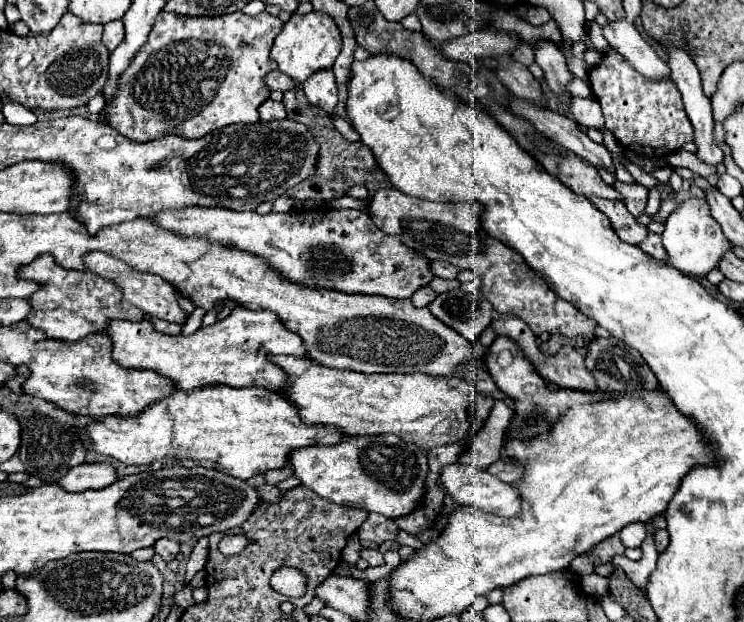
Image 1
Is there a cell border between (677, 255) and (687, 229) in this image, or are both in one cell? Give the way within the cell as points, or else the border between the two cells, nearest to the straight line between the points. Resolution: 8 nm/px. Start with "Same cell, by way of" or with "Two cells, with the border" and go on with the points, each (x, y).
Same cell, by way of (679, 242)

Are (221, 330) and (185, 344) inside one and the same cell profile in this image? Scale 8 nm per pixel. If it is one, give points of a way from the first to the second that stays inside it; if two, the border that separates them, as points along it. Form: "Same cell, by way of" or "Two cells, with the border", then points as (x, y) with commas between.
Same cell, by way of (214, 339)

